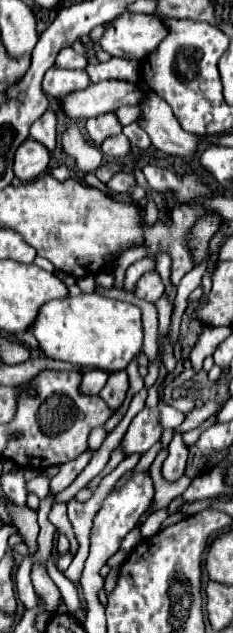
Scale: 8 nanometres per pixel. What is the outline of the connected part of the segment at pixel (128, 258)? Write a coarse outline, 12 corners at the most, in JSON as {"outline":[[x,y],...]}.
{"outline":[[143,245],[128,250],[116,262],[114,286],[123,289],[126,269],[144,258]]}

